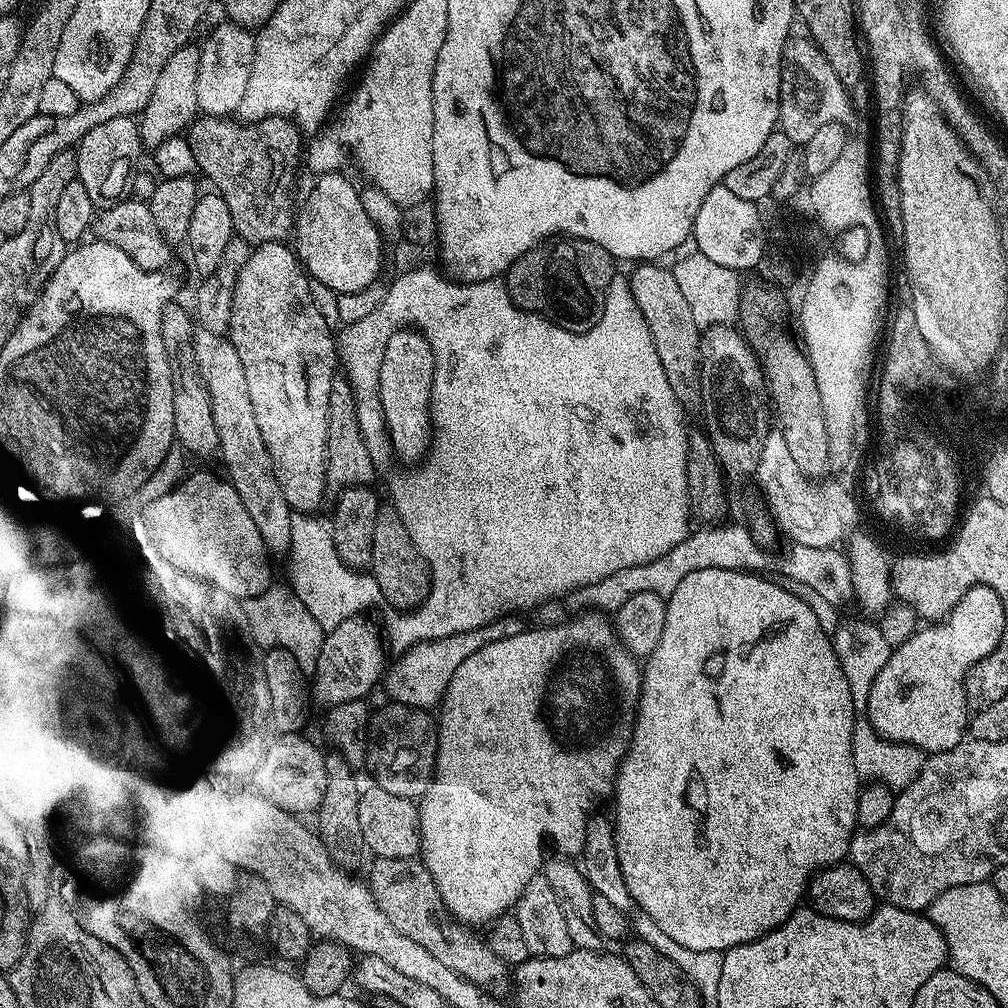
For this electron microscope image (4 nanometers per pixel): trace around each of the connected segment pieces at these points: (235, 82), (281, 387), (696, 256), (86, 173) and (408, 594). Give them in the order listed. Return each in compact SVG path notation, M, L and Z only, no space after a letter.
M223 22L212 32L212 37L200 48L198 68L198 109L205 116L231 117L246 94L248 67L252 65L254 36L249 29L231 22Z
M271 240L255 245L249 251L248 261L242 268L234 292L230 339L238 350L238 358L242 358L254 398L254 414L258 414L260 419L262 438L272 455L284 496L293 513L312 514L323 502L324 491L330 488L328 427L330 400L338 379L338 340L333 325L326 322L322 310L314 302L310 277L299 255L286 245L279 240Z
M692 234L686 235L674 253L675 259L678 258L680 261L671 265L674 282L678 282L678 287L690 305L690 314L694 314L694 322L703 330L715 324L735 321L736 311L739 313L742 308L741 273L726 266L718 266L718 262L710 262L710 258L698 252L697 248L697 238Z
M130 116L110 118L110 122L102 122L102 126L96 126L80 140L74 152L76 176L86 186L86 194L90 194L90 202L97 209L119 204L132 192L132 180L141 167L140 152L140 125Z
M399 515L377 519L372 547L372 572L374 584L384 595L388 604L393 604L400 614L408 614L425 603L428 591L433 591L432 571L422 554L414 546L410 534L406 530L403 519Z

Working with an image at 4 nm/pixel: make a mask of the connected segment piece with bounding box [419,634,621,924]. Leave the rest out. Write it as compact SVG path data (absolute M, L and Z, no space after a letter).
M510 634L505 640L496 640L493 644L485 643L466 662L462 662L450 682L448 691L444 694L442 709L444 713L438 716L438 731L440 734L440 749L436 755L436 775L434 783L423 797L420 810L420 852L422 863L427 868L442 898L444 907L448 909L453 921L461 920L464 924L488 924L499 918L503 912L510 913L520 903L522 897L529 891L531 882L541 871L545 863L544 840L553 840L559 851L569 858L576 858L583 853L586 842L587 822L592 816L595 804L613 795L616 774L620 771L619 758L612 756L608 748L600 748L600 752L592 752L592 760L576 760L576 752L568 752L564 744L556 744L548 732L544 732L544 724L536 720L536 712L532 712L532 688L528 688L528 672L516 672L516 656L520 656L520 634Z

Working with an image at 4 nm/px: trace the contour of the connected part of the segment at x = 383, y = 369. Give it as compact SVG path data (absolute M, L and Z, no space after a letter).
M419 331L396 332L390 338L384 361L380 364L380 405L384 410L385 427L388 429L390 447L404 458L412 458L417 453L423 455L430 446L432 433L432 379L434 378L434 358L427 338Z

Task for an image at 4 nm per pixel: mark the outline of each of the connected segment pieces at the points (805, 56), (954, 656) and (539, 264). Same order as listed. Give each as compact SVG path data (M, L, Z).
M793 35L788 39L784 44L784 52L780 56L778 128L796 146L807 144L822 126L848 122L852 116L852 104L848 101L849 89L845 88L838 74L834 74L834 66L826 62L826 58L815 43L807 35L804 36Z
M976 584L943 620L921 627L912 633L909 640L903 640L901 644L895 645L887 653L882 670L878 671L878 676L874 678L866 697L868 703L866 718L872 723L877 734L885 741L893 740L896 743L893 745L907 746L924 754L945 752L963 742L970 728L970 711L968 712L970 701L964 689L964 678L968 675L968 669L989 656L998 646L1002 630L1006 627L1004 616L1006 610L998 594L990 590L990 586Z
M552 238L537 244L508 267L508 293L523 312L544 316L567 332L584 333L604 318L604 303L614 275L613 256L589 240Z

